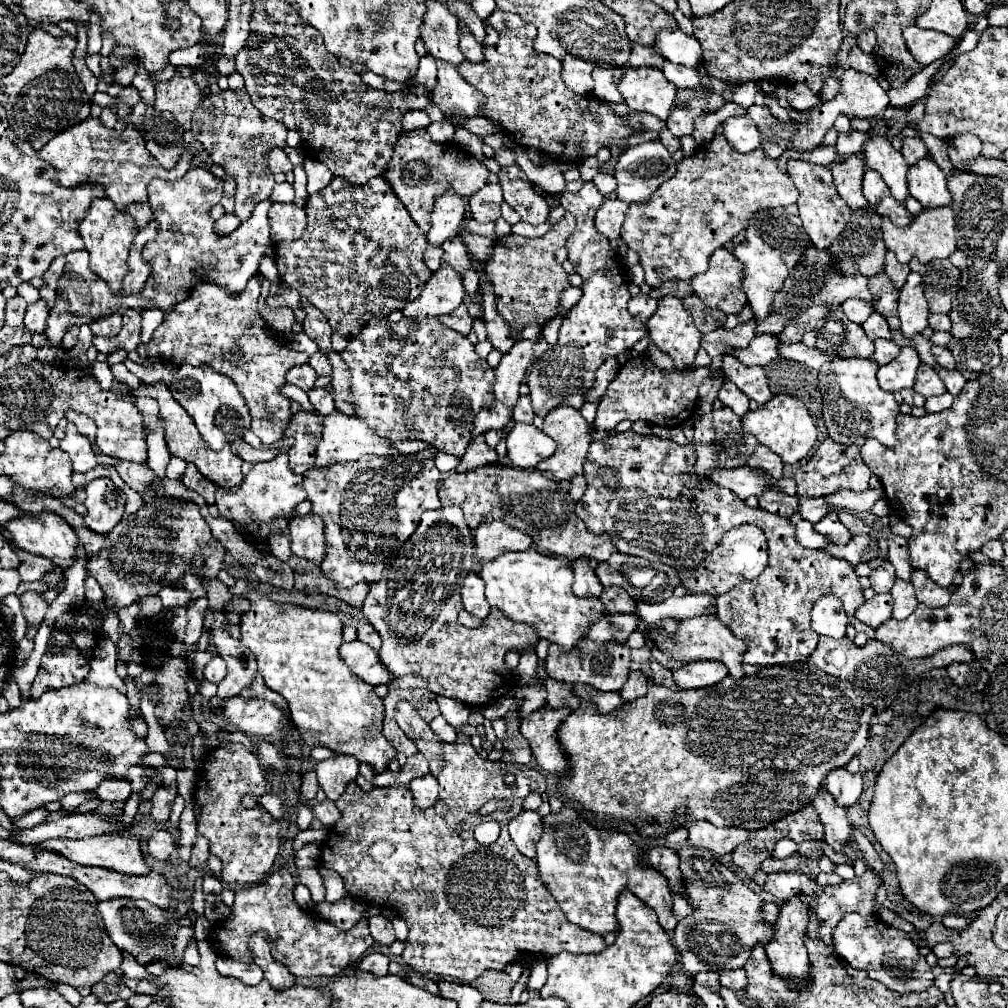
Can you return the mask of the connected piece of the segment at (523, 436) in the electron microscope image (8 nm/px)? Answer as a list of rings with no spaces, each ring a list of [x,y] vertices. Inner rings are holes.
[[[517,422],[505,438],[507,456],[517,468],[535,468],[555,452],[555,442],[533,424]]]

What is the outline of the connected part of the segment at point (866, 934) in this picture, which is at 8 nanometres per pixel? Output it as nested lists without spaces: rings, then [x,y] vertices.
[[[849,914],[843,916],[841,924],[833,930],[833,942],[837,948],[837,954],[851,964],[857,970],[865,970],[869,978],[885,984],[889,990],[895,990],[899,994],[909,992],[923,992],[929,986],[933,986],[933,970],[927,964],[925,956],[919,954],[919,946],[911,940],[911,936],[903,930],[895,930],[877,916],[859,916]]]

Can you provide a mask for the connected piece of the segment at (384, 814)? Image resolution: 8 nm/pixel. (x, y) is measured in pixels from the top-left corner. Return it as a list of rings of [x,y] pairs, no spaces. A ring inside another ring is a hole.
[[[401,700],[401,702],[397,704],[395,720],[397,720],[399,728],[417,744],[419,752],[421,752],[421,754],[427,758],[427,762],[429,762],[431,774],[439,780],[439,786],[441,786],[441,788],[439,788],[439,800],[437,800],[437,804],[433,804],[429,810],[421,810],[421,808],[417,808],[417,806],[413,804],[413,798],[411,798],[411,791],[409,789],[401,789],[401,786],[387,786],[387,788],[373,788],[371,792],[363,792],[355,782],[351,782],[351,784],[345,788],[345,792],[341,794],[341,798],[335,802],[337,808],[343,812],[343,818],[341,818],[333,828],[329,828],[327,838],[321,842],[321,856],[319,856],[319,860],[321,860],[323,868],[335,870],[335,872],[343,878],[345,888],[347,888],[347,892],[349,892],[353,898],[357,898],[357,900],[361,900],[361,902],[367,902],[367,904],[373,904],[373,906],[391,908],[395,914],[399,914],[399,916],[407,922],[407,926],[409,926],[409,936],[407,936],[407,942],[405,942],[405,950],[403,950],[403,954],[401,954],[405,966],[409,966],[411,970],[415,970],[415,972],[419,972],[419,974],[423,974],[423,976],[425,976],[425,974],[439,974],[439,976],[451,976],[451,978],[457,978],[457,980],[463,980],[463,982],[473,982],[473,980],[475,980],[479,974],[483,974],[485,970],[505,970],[505,966],[507,966],[507,964],[513,964],[513,962],[525,964],[525,962],[533,962],[533,960],[537,960],[537,958],[555,956],[557,952],[565,952],[565,950],[571,952],[571,954],[597,954],[597,952],[601,952],[601,950],[607,946],[605,940],[603,940],[599,934],[587,932],[585,928],[581,928],[581,926],[577,926],[577,924],[571,924],[571,922],[565,918],[565,914],[561,912],[559,904],[553,900],[553,896],[549,896],[549,890],[547,890],[545,884],[539,880],[539,870],[537,870],[535,860],[523,856],[523,854],[513,846],[511,836],[509,836],[509,832],[507,832],[507,822],[509,822],[515,814],[519,814],[519,812],[523,810],[523,806],[521,806],[521,804],[523,804],[523,798],[521,798],[521,796],[527,796],[527,794],[533,792],[533,790],[539,792],[539,794],[545,792],[545,776],[543,776],[539,770],[533,770],[533,768],[529,768],[529,766],[517,766],[517,764],[511,764],[511,762],[491,762],[491,760],[483,760],[483,758],[477,754],[477,750],[475,750],[467,740],[463,740],[461,734],[459,734],[459,738],[457,738],[455,744],[443,742],[439,736],[435,736],[435,732],[431,730],[431,726],[429,726],[427,722],[423,722],[423,718],[419,716],[419,712],[417,712],[417,710],[413,708],[413,704],[407,702],[407,700]],[[493,798],[503,798],[503,800],[507,800],[507,802],[511,804],[511,808],[509,808],[509,810],[492,812],[485,816],[479,815],[478,810],[486,802],[493,800]],[[487,820],[499,822],[499,826],[501,826],[501,836],[497,838],[497,842],[493,842],[493,844],[489,844],[489,846],[483,846],[483,844],[479,844],[479,842],[473,838],[473,830],[475,830],[475,826],[479,823]]]

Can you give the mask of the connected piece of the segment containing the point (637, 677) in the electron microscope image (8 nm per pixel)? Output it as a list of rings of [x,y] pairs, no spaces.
[[[631,672],[625,688],[621,690],[621,698],[623,698],[625,702],[629,702],[629,700],[635,700],[635,698],[639,698],[639,696],[645,696],[647,686],[649,686],[647,676],[643,676],[641,672]]]

